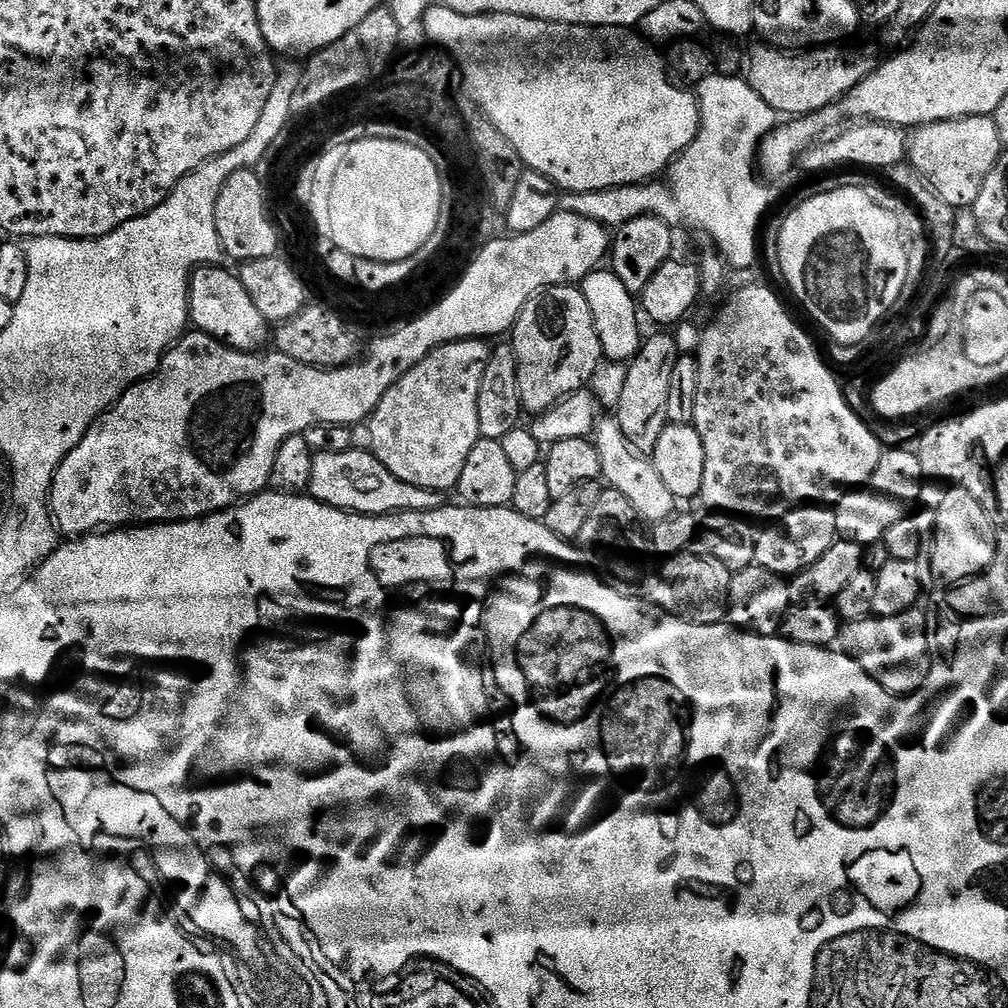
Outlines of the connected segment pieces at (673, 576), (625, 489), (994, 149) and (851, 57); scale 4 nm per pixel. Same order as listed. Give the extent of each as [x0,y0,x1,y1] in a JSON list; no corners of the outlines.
[[646,550,733,624],[594,419,678,525],[907,116,1002,209],[747,42,878,118]]

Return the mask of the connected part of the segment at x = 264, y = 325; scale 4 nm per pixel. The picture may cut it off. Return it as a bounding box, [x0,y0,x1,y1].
[188,266,270,353]

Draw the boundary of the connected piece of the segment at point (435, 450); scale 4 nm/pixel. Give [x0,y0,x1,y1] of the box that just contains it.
[366,338,490,493]

